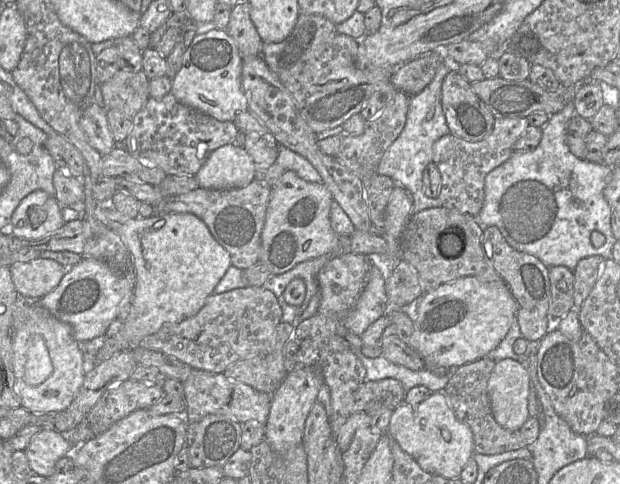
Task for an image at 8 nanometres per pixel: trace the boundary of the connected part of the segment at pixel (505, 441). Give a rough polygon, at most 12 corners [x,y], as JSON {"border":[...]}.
{"border":[[481,358],[454,370],[443,393],[473,434],[474,453],[526,446],[501,427],[487,392],[496,362]]}

